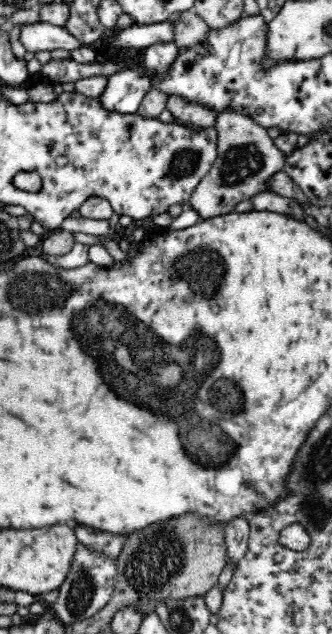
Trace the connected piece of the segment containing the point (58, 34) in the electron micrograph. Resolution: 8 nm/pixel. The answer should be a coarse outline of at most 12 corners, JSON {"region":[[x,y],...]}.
{"region":[[22,24],[29,52],[75,50],[83,45],[65,27]]}

